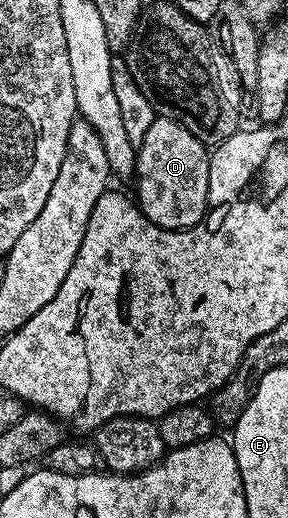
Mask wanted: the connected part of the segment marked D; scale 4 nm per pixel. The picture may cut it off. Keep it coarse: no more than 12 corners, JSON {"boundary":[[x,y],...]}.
{"boundary":[[155,117],[136,147],[138,207],[165,230],[206,215],[210,154]]}

